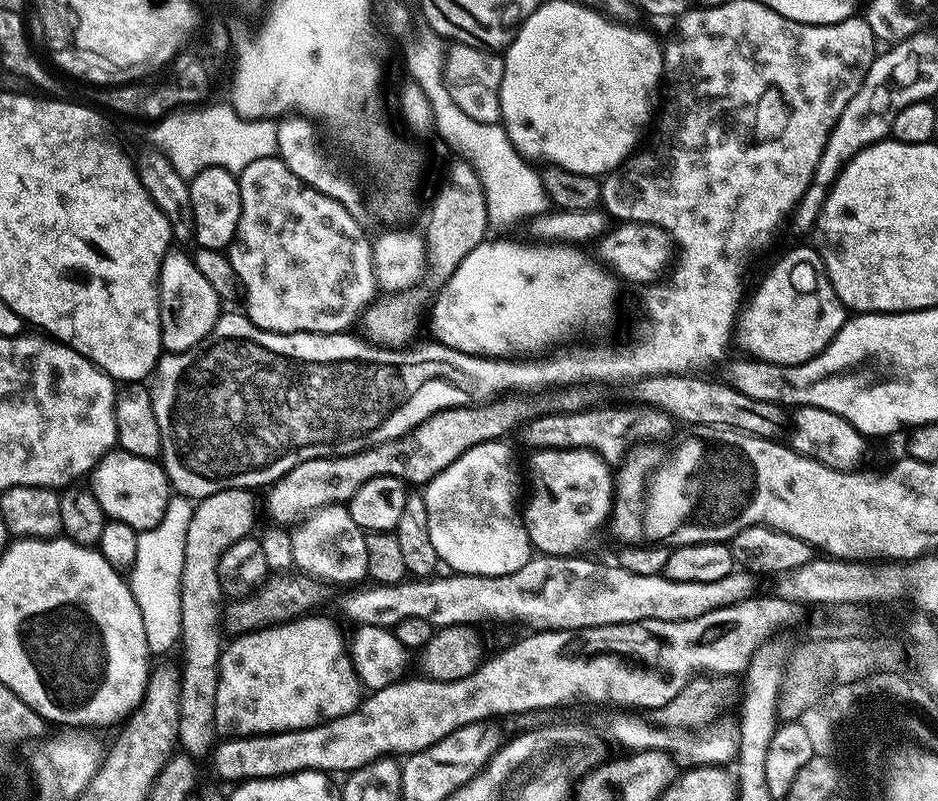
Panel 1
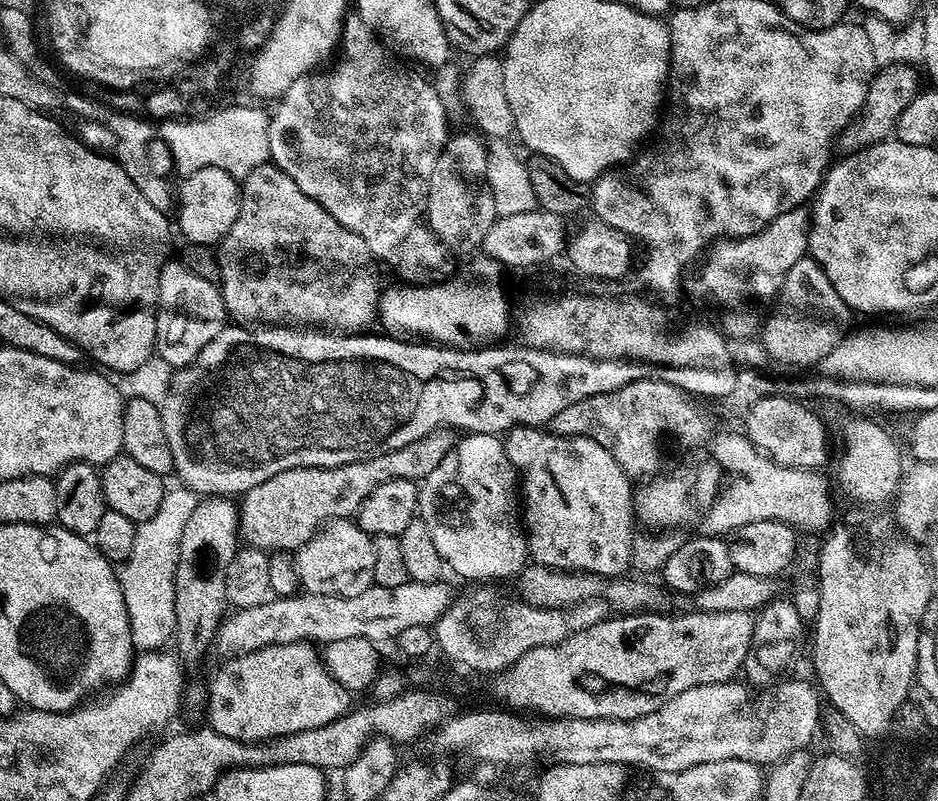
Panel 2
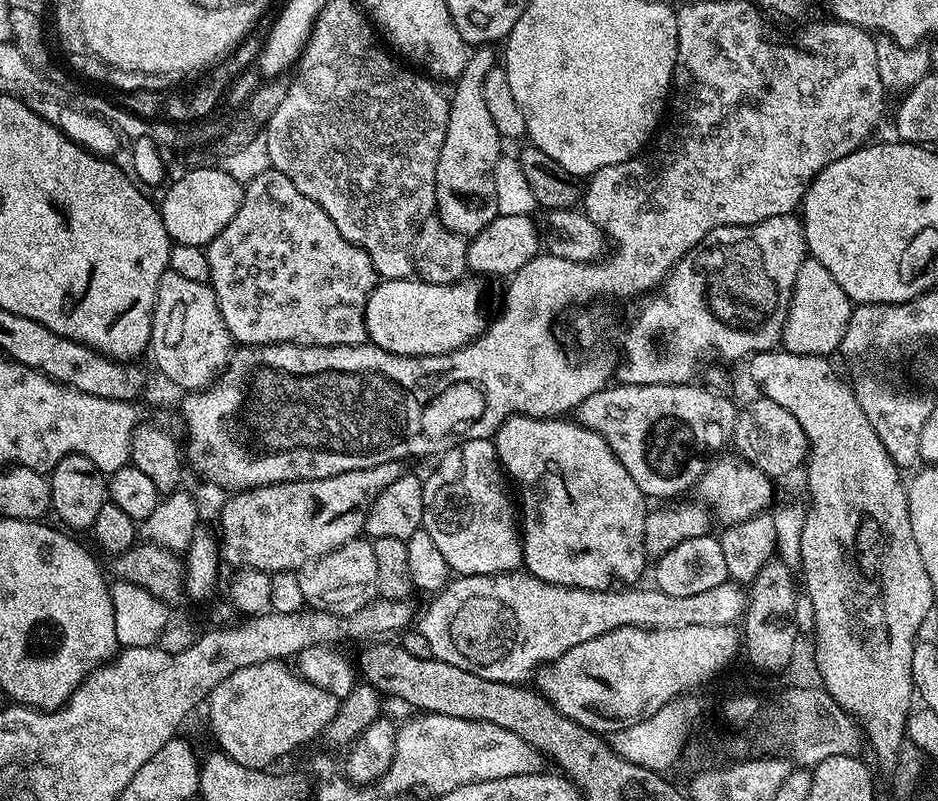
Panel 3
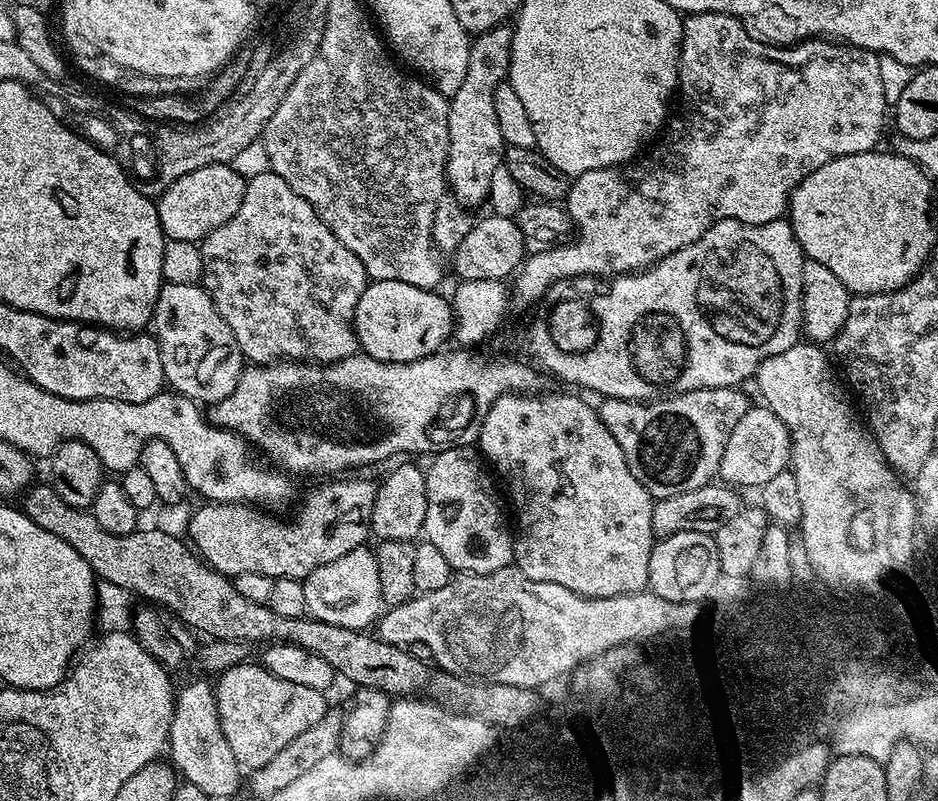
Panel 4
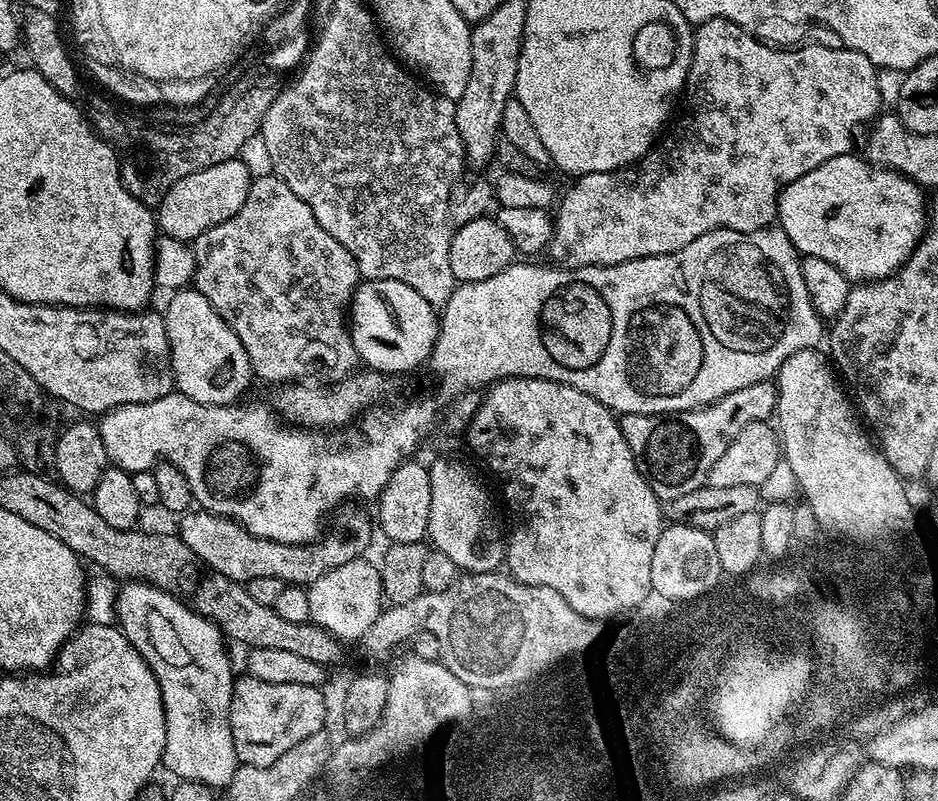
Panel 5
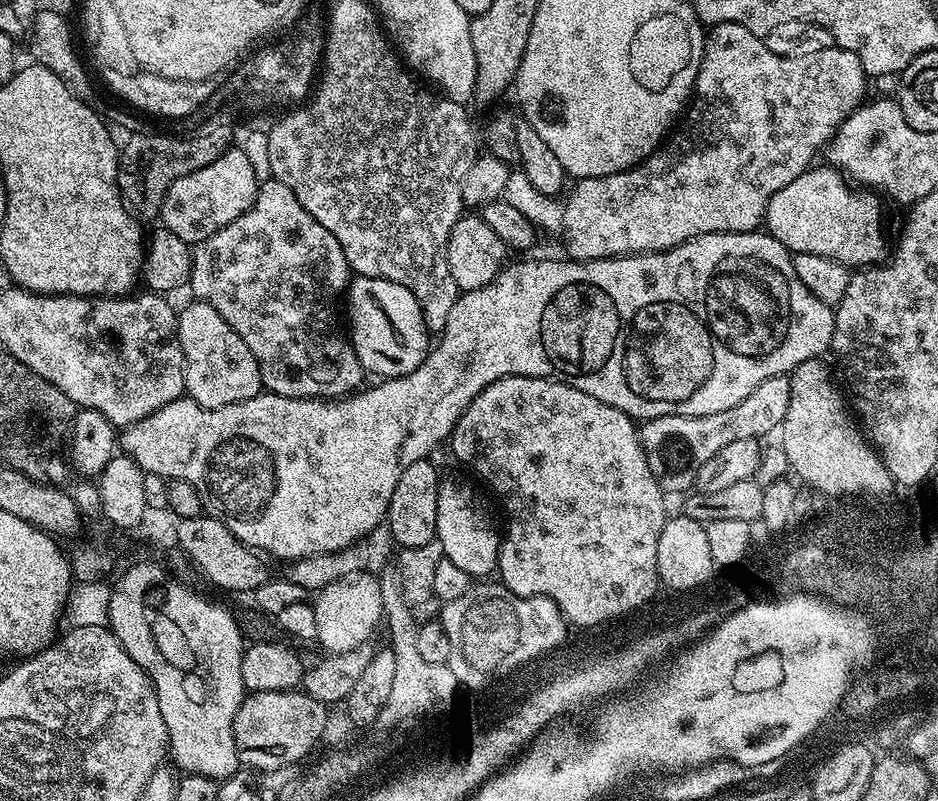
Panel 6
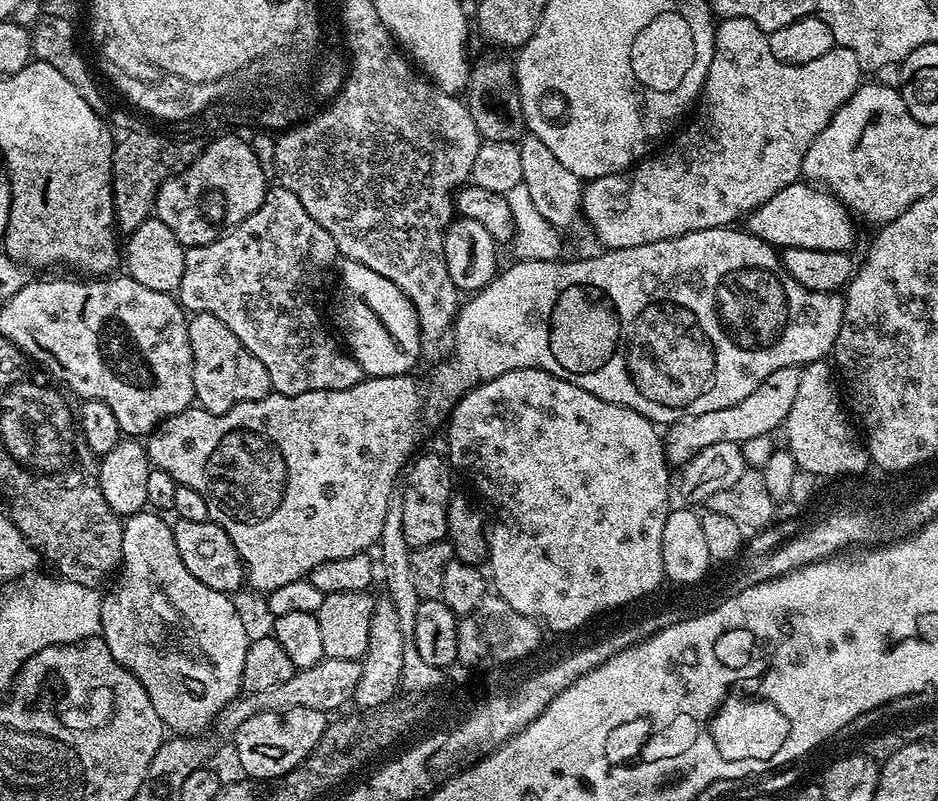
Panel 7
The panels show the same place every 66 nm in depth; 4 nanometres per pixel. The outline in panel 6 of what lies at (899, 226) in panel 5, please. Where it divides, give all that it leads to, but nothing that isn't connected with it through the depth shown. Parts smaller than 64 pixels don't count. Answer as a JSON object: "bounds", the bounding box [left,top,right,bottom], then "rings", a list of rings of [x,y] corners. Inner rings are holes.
{"bounds":[764,166,886,270],"rings":[[[813,166],[809,168],[807,172],[802,173],[798,178],[794,178],[794,182],[790,182],[790,186],[782,186],[782,190],[778,190],[778,194],[774,194],[774,198],[770,198],[768,209],[764,215],[764,224],[766,225],[768,235],[773,236],[778,242],[782,242],[782,246],[786,246],[788,251],[793,254],[798,252],[818,254],[822,258],[830,258],[834,262],[844,264],[850,270],[859,270],[881,263],[886,256],[886,248],[884,252],[884,212],[880,209],[881,197],[871,190],[856,190],[860,192],[852,192],[853,185],[846,179],[845,173],[831,166],[823,167]]]}

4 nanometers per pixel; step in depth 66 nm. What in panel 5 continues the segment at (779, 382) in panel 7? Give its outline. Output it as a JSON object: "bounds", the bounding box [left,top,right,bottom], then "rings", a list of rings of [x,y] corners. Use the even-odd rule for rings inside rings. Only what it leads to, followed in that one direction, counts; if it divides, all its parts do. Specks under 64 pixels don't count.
{"bounds":[619,380,776,502],"rings":[[[763,380],[754,386],[746,386],[742,390],[734,390],[734,394],[726,394],[721,400],[707,404],[694,410],[681,412],[663,412],[662,414],[630,414],[623,413],[619,417],[620,429],[626,438],[626,446],[630,446],[630,454],[634,454],[636,469],[646,478],[646,482],[654,490],[661,502],[671,502],[674,498],[682,498],[682,494],[690,494],[690,490],[705,487],[710,470],[714,470],[714,462],[722,458],[726,446],[746,430],[755,420],[767,421],[776,410],[775,383]]]}

